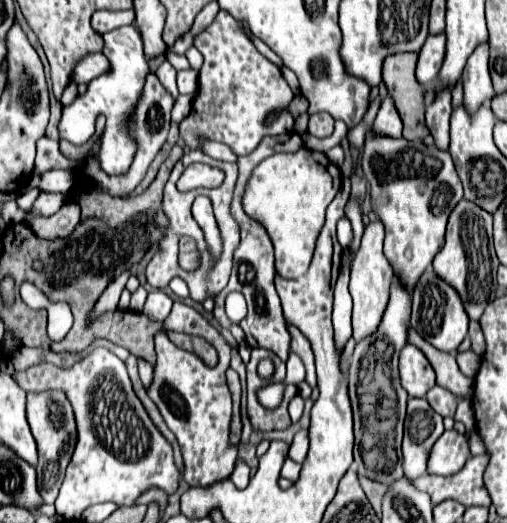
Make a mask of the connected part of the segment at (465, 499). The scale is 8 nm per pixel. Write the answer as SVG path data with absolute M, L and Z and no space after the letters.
M471 456L465 466L453 476L421 476L415 486L431 496L433 504L443 500L457 500L463 506L491 506L491 498L485 492L483 472L489 456Z

